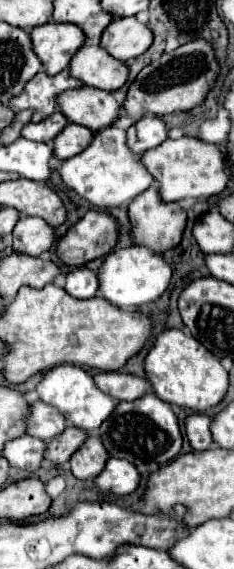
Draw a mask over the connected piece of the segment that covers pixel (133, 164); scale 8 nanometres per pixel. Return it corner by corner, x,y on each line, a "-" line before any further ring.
117,126
97,132
95,140
81,154
65,160
65,164
59,168
59,174
71,190
75,190
81,198
89,200
97,208
129,204
155,182
147,168
143,168
141,156
127,148
127,132

